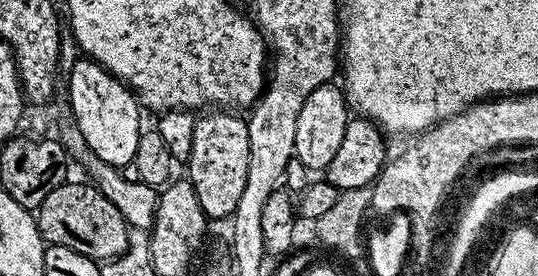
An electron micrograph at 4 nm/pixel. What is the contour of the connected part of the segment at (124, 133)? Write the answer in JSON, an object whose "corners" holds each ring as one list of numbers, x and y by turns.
{"corners":[[86,58,75,61,68,80,71,80,67,84,67,92,71,95,70,115,81,130,81,134,85,134,85,142,89,142,97,158,122,170,126,164,134,161,137,138,141,131,139,125,141,105,134,91,122,80,105,71,101,65]]}

